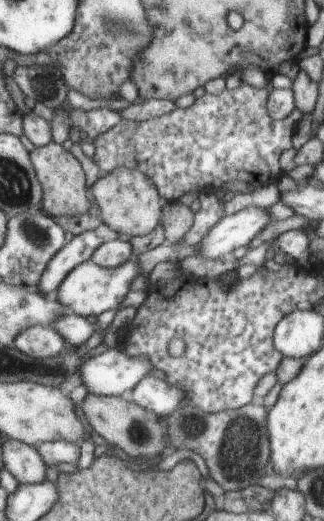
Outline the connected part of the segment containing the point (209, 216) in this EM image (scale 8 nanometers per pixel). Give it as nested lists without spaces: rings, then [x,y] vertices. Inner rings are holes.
[[[200,192],[199,200],[200,210],[196,212],[192,227],[180,242],[188,246],[200,244],[206,232],[225,216],[224,203],[218,200],[214,192]]]

